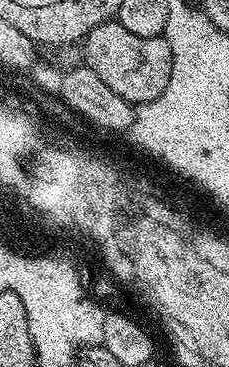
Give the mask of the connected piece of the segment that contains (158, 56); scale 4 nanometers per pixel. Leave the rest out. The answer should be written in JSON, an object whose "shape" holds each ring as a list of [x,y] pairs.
{"shape":[[[112,20],[91,29],[84,38],[85,64],[122,99],[133,106],[147,105],[159,98],[172,75],[172,49],[165,36],[139,37]]]}

